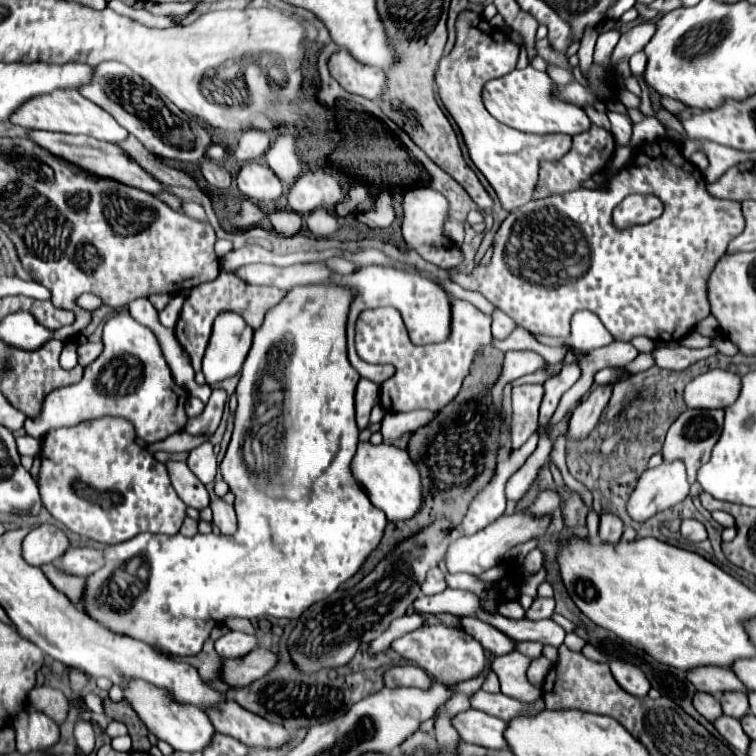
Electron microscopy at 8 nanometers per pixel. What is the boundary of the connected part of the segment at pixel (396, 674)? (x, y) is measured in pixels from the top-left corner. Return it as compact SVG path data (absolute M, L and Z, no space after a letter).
M397 665L397 667L391 667L387 673L385 673L385 685L387 687L417 687L417 689L431 689L433 685L433 679L417 665Z

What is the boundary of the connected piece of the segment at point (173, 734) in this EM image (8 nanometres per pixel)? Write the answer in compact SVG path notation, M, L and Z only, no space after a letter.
M131 683L125 685L123 689L125 699L131 703L131 707L141 715L141 721L147 725L147 729L161 741L169 743L175 751L185 751L185 753L201 753L211 745L211 739L215 735L215 727L209 721L209 717L203 711L197 711L195 707L169 707L165 699L161 699L161 691L153 691L153 687L145 687L145 683Z

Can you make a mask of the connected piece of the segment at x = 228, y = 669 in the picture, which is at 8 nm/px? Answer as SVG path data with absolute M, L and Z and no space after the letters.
M257 647L239 659L225 659L225 683L251 685L253 681L265 677L277 665L277 661L277 655L263 647Z

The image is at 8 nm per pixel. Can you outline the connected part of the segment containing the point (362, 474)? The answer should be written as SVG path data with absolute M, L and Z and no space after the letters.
M359 443L355 459L353 459L353 475L357 483L365 489L371 503L381 509L389 521L407 521L413 519L425 503L423 497L423 485L421 475L413 459L407 451L395 447L395 445L371 445L371 443Z

